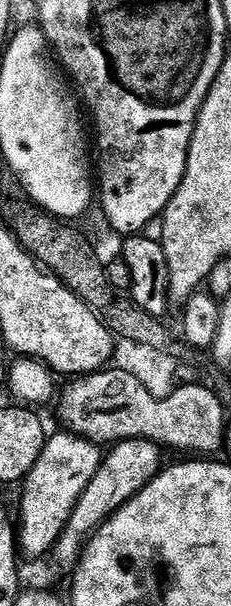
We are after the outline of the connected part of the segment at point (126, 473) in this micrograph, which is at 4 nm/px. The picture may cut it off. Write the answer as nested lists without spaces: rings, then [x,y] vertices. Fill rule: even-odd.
[[[118,441],[110,449],[113,450],[102,456],[100,467],[78,496],[73,512],[64,526],[64,536],[69,536],[73,541],[79,540],[80,537],[88,538],[94,530],[104,525],[111,515],[116,514],[122,505],[130,504],[148,481],[152,481],[162,472],[163,449],[154,441]]]

